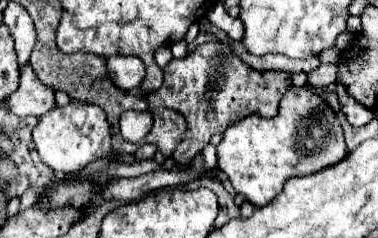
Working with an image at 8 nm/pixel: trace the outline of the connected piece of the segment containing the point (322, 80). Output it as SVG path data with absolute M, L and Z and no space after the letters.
M320 64L320 68L316 68L314 72L308 74L308 86L326 88L336 82L336 74L338 74L336 64Z

